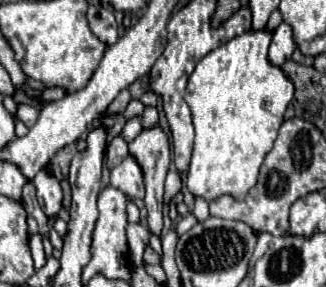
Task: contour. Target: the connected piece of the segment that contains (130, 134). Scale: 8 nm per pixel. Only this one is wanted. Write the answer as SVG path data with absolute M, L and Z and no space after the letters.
M131 118L131 120L123 126L121 136L123 136L125 142L133 142L133 140L139 136L141 130L143 130L143 128L141 128L141 120L139 120L139 118Z

